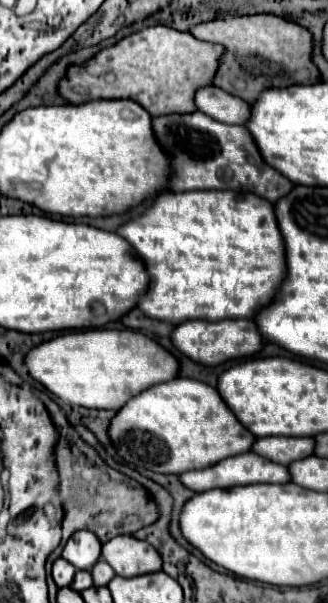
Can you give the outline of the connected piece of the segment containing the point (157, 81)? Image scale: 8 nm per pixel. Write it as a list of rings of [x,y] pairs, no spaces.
[[[145,27],[115,45],[103,47],[81,65],[73,65],[57,83],[57,93],[69,103],[83,103],[91,99],[127,99],[137,101],[149,115],[157,113],[193,113],[193,93],[199,87],[211,85],[217,61],[223,47],[203,43],[191,33],[181,33],[171,27]]]

